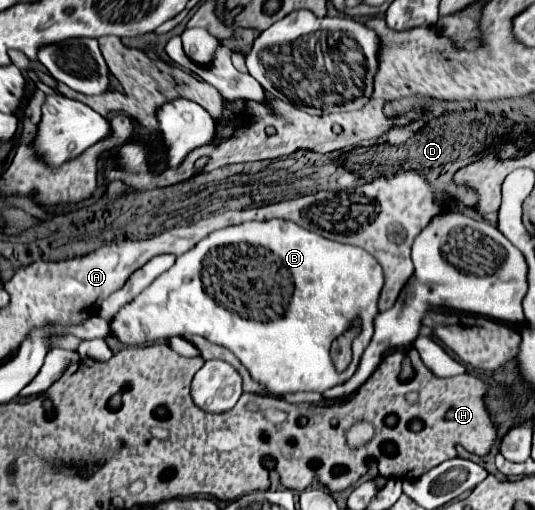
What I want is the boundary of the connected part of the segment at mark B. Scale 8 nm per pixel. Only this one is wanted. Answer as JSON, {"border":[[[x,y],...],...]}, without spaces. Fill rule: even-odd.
{"border":[[[283,219],[249,221],[215,231],[191,251],[179,255],[169,271],[159,275],[135,301],[127,303],[113,317],[111,329],[113,335],[127,345],[149,345],[183,333],[201,335],[233,351],[249,369],[251,377],[263,383],[271,395],[279,397],[295,391],[321,393],[345,383],[355,373],[361,353],[373,339],[373,321],[379,313],[377,301],[383,285],[385,277],[379,261],[361,247],[325,239]],[[271,291],[283,299],[271,299]],[[355,319],[361,319],[361,333],[353,339],[353,361],[345,371],[337,371],[331,359],[331,343],[343,335]]]}

